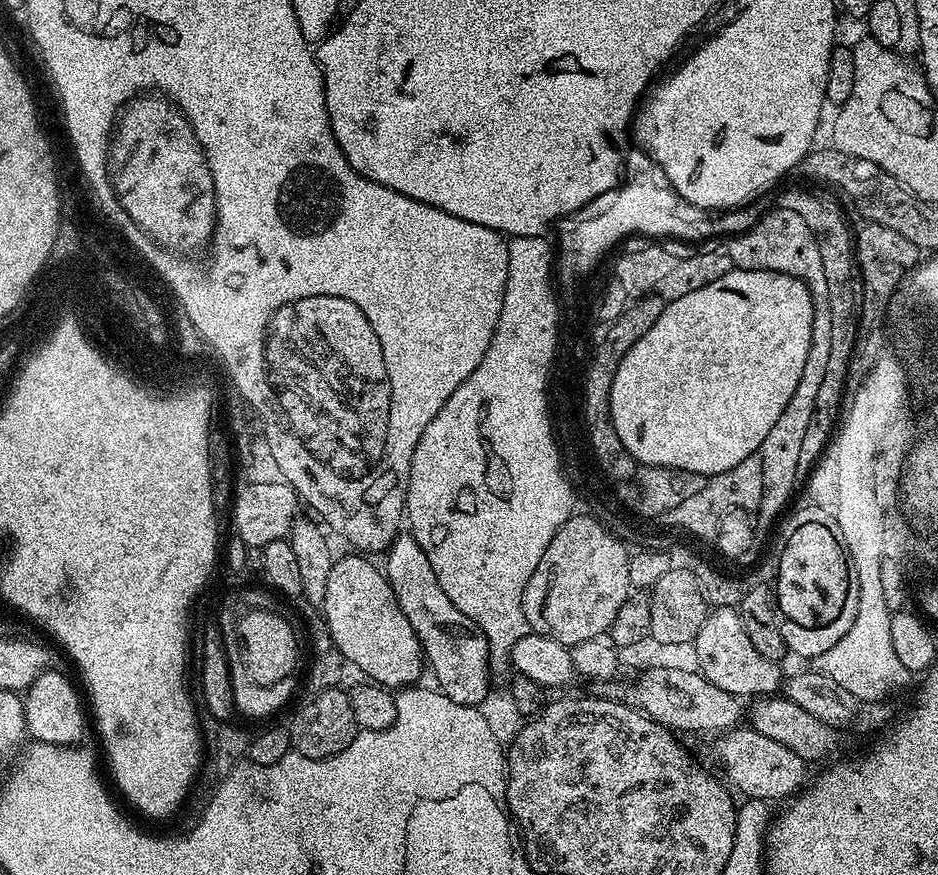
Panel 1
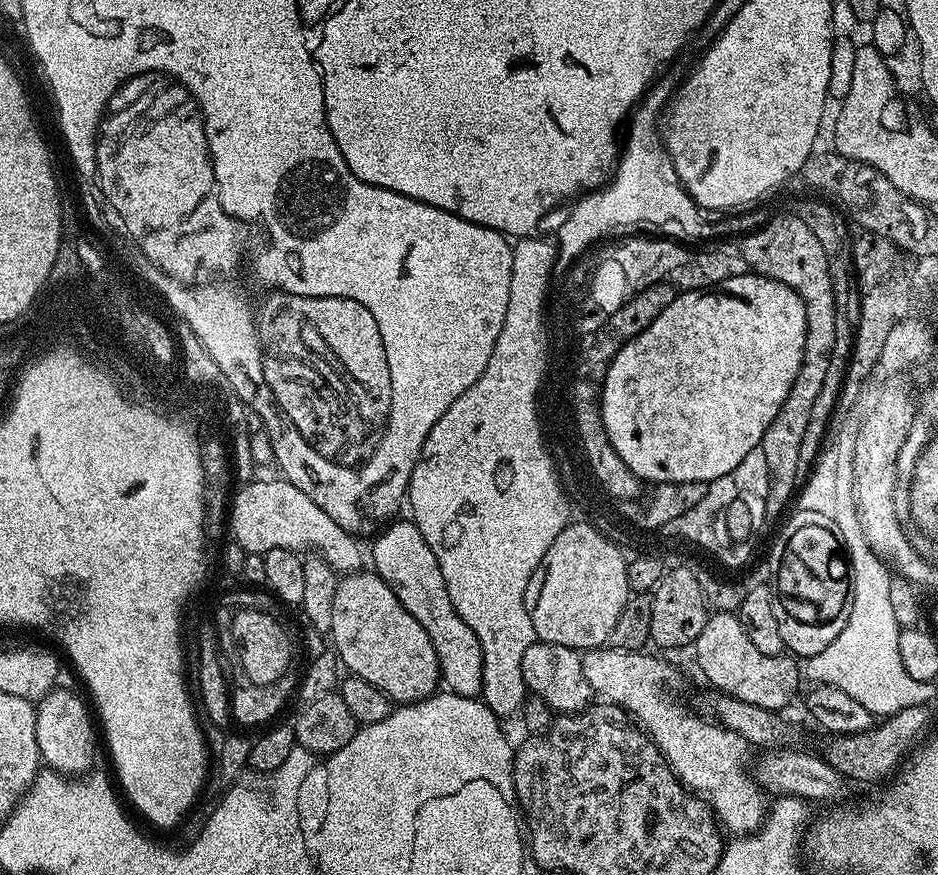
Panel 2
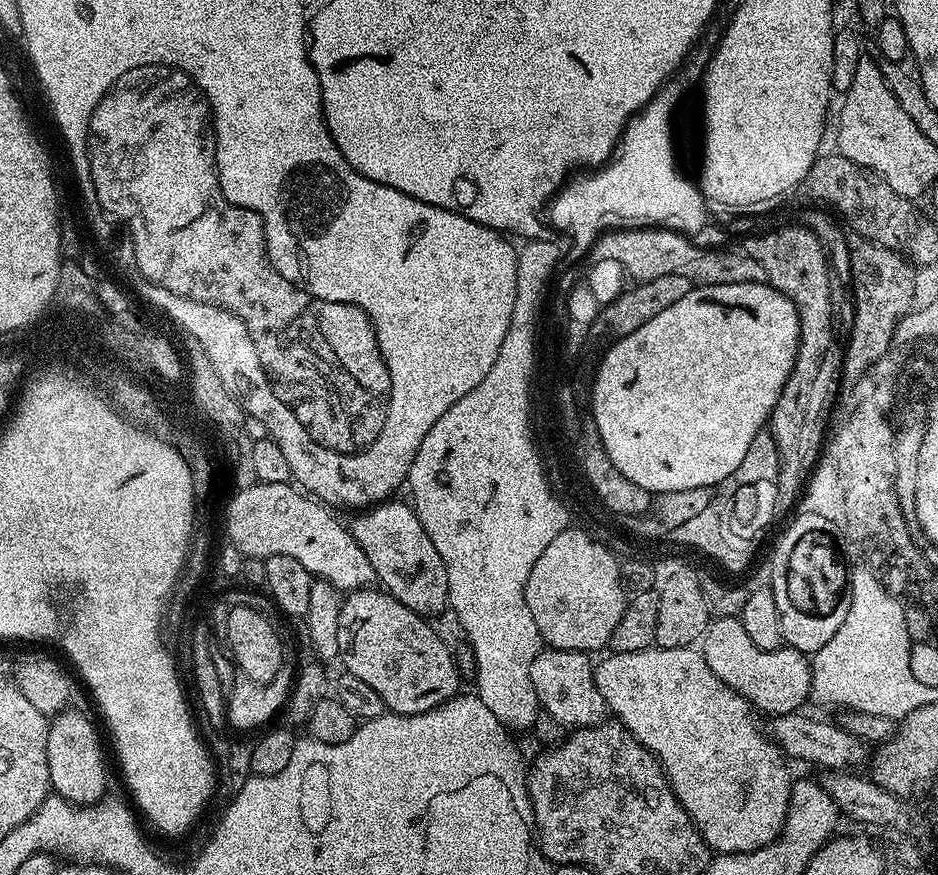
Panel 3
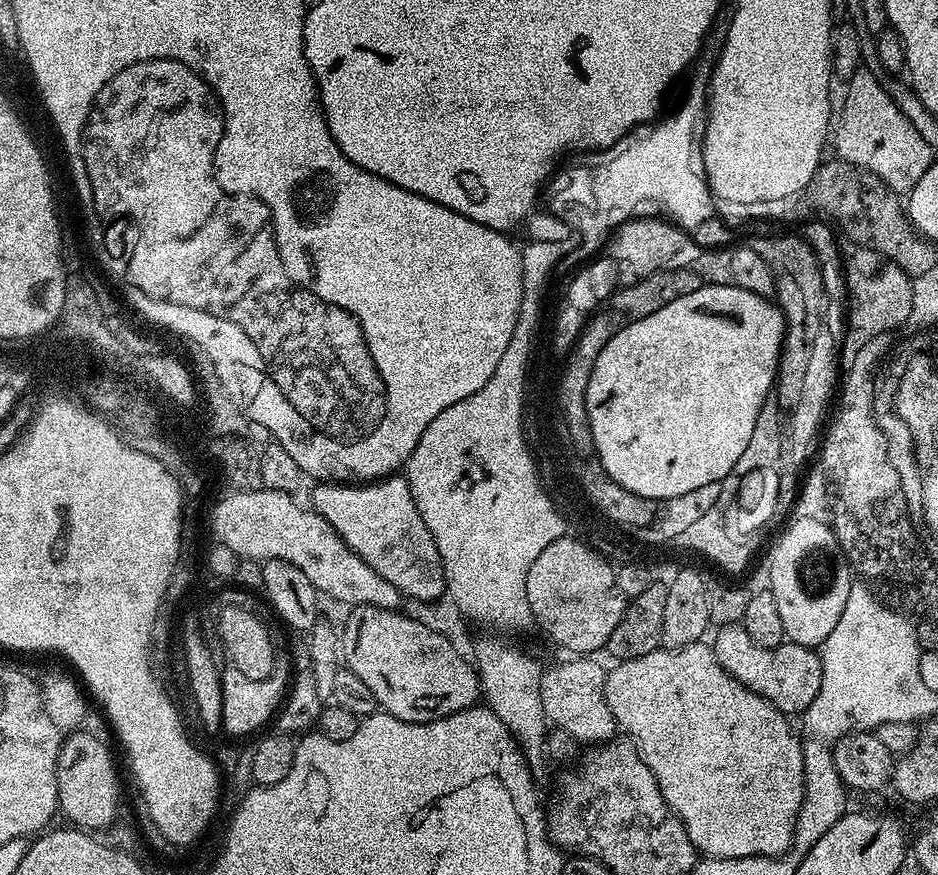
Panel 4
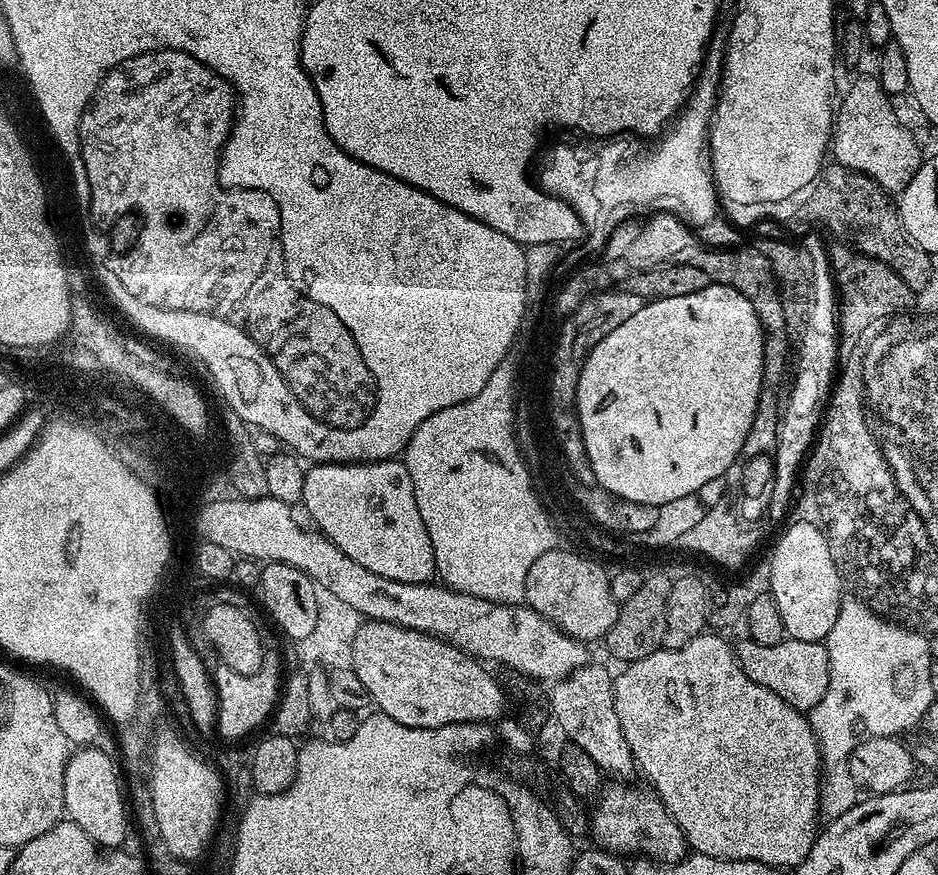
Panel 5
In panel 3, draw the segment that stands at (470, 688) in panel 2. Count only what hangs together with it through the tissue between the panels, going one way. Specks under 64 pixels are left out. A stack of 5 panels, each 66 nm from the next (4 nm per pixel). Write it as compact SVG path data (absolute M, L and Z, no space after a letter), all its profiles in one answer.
M387 500L359 513L359 517L350 524L351 534L362 546L366 558L370 559L377 581L385 591L420 615L431 616L443 609L445 611L449 594L445 563L423 530L415 509L405 501L394 501Z

